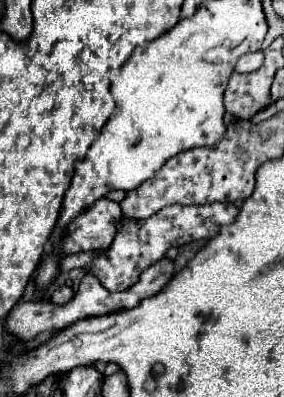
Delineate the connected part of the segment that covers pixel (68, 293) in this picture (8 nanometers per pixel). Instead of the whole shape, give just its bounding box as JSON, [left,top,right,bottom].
[52,285,74,305]

